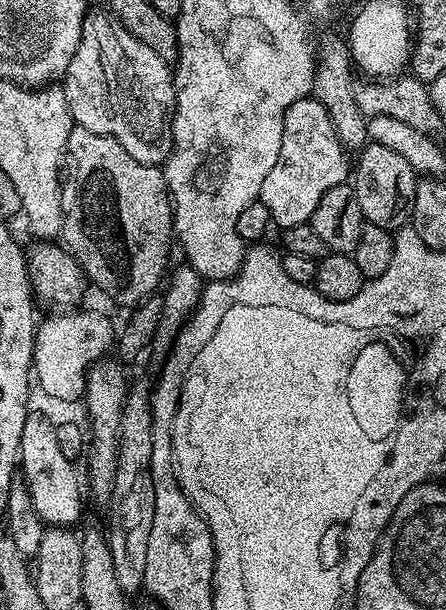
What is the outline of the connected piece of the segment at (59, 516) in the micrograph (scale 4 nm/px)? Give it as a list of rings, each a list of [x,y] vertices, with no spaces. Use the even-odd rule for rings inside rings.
[[[27,413],[24,420],[24,432],[20,436],[20,448],[18,449],[18,461],[20,463],[21,477],[26,480],[26,487],[32,496],[32,504],[36,512],[42,518],[43,523],[50,528],[70,528],[74,521],[82,514],[82,494],[84,498],[84,486],[78,483],[78,474],[75,463],[69,462],[60,452],[57,440],[57,428],[53,421],[49,422],[42,414]]]

